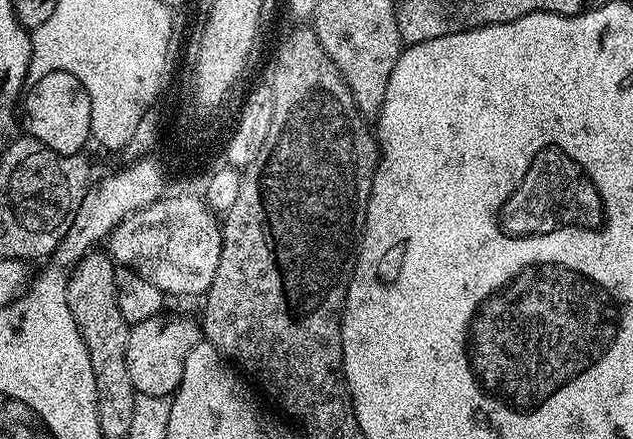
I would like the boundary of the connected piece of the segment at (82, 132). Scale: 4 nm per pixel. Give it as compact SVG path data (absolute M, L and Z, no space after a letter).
M55 73L41 77L27 89L23 108L25 131L29 137L40 140L60 155L81 153L84 144L91 139L91 100L83 82L74 73Z

